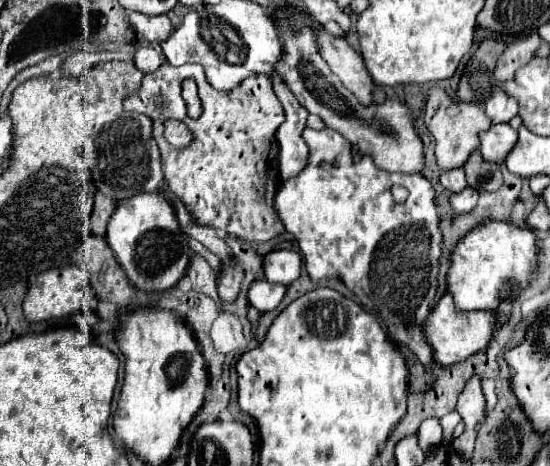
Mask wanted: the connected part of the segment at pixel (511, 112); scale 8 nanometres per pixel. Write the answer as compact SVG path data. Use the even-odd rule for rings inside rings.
M496 87L492 97L486 101L484 111L492 123L510 123L510 119L518 115L518 103L510 99L500 87Z

